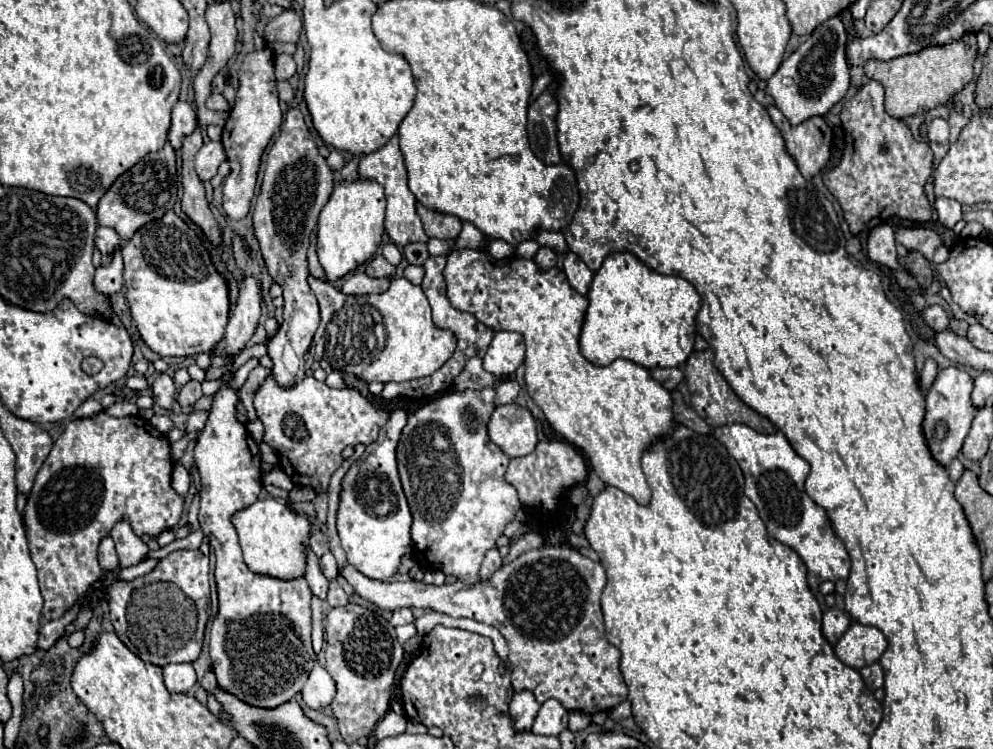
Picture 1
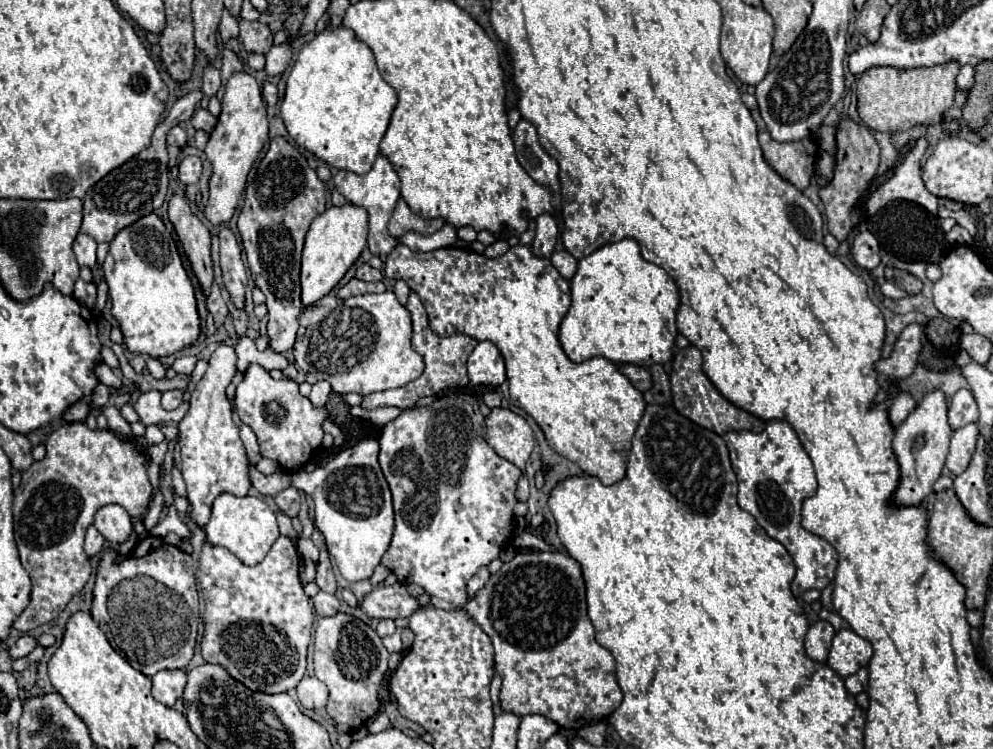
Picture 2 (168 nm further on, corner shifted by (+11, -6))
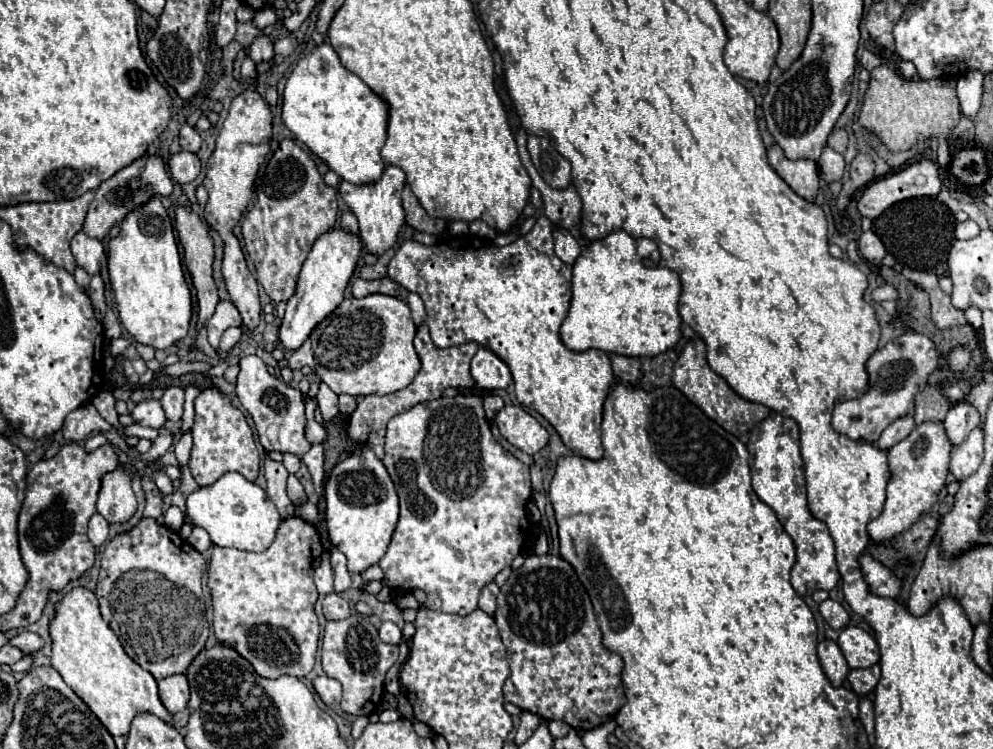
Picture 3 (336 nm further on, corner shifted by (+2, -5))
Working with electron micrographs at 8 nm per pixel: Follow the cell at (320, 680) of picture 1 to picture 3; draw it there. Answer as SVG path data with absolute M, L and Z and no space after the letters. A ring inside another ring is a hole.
M318 676L314 680L314 688L326 706L334 706L342 700L342 686L338 680L328 676Z

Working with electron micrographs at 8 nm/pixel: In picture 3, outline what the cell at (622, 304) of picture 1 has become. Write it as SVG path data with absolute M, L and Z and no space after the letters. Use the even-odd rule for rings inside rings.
M616 230L606 238L582 246L582 252L572 266L570 310L560 326L560 338L570 350L582 352L596 348L622 356L656 356L678 342L682 336L682 318L678 314L678 300L682 294L680 278L670 268L646 268L642 260L654 252L658 252L658 246L652 240L636 240L624 230Z

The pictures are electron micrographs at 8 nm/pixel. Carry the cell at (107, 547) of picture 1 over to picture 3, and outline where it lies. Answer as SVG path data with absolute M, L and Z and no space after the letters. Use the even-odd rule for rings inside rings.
M94 514L90 520L88 520L88 538L94 546L102 546L108 538L108 522L100 516L100 514Z

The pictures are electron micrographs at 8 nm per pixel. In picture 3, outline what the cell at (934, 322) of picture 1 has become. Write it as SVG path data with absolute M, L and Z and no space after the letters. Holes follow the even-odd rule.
M906 332L886 346L878 348L866 362L868 372L868 390L854 400L836 402L832 414L832 428L838 434L848 436L856 442L876 442L886 426L902 416L914 416L914 396L924 390L928 376L940 367L952 372L964 372L970 364L972 352L963 346L957 346L949 356L940 356L934 348L934 342L924 334Z

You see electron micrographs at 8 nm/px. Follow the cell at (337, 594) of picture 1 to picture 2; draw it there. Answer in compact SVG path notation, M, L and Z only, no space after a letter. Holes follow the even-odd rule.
M319 591L313 601L315 601L315 611L319 617L329 617L329 615L335 615L339 611L339 599L331 593Z

